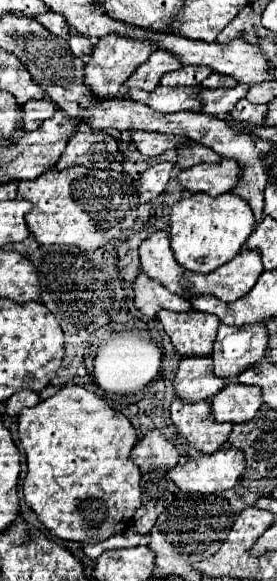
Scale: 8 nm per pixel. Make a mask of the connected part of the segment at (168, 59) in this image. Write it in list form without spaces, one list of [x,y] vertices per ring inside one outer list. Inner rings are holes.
[[[156,50],[150,60],[146,64],[142,64],[128,80],[126,80],[126,88],[142,88],[142,90],[148,90],[152,92],[154,86],[158,86],[160,78],[166,74],[166,72],[172,72],[172,70],[178,70],[182,68],[180,64],[180,58],[178,56],[172,56],[170,52],[164,52],[164,50]]]

